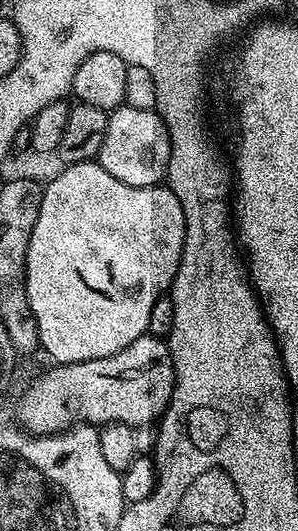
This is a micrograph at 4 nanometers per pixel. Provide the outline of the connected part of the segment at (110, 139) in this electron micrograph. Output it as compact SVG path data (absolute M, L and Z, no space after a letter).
M123 104L109 113L107 135L103 135L103 147L96 160L105 168L107 175L115 175L119 183L147 187L160 185L166 180L170 155L169 132L157 110L139 111L139 107Z

